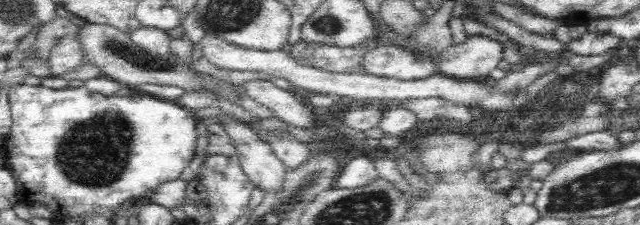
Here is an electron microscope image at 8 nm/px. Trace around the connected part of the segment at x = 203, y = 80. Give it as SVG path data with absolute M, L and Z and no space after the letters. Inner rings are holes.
M84 23L76 33L76 39L83 52L84 63L96 66L101 71L102 77L112 78L120 84L136 86L136 84L152 84L157 86L176 86L193 92L199 89L208 89L216 97L224 98L232 103L240 101L240 86L221 82L209 75L193 72L189 64L181 62L178 58L171 56L146 56L144 52L136 49L130 40L130 33L118 30L110 25Z

